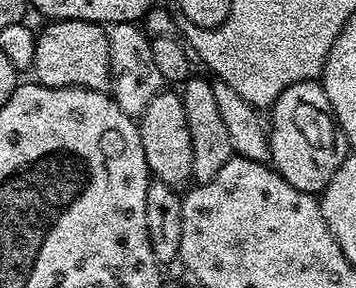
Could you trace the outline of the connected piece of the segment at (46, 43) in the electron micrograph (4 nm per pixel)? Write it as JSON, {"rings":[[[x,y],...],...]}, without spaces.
{"rings":[[[70,19],[69,21],[48,21],[45,24],[45,29],[42,28],[36,34],[36,46],[34,47],[34,63],[31,67],[31,72],[33,74],[36,73],[35,80],[39,82],[41,85],[45,85],[46,87],[74,87],[75,89],[93,89],[94,91],[98,91],[99,93],[108,93],[112,87],[112,64],[110,63],[110,43],[108,42],[108,29],[103,25],[97,25],[94,21],[79,21],[78,19]]]}

